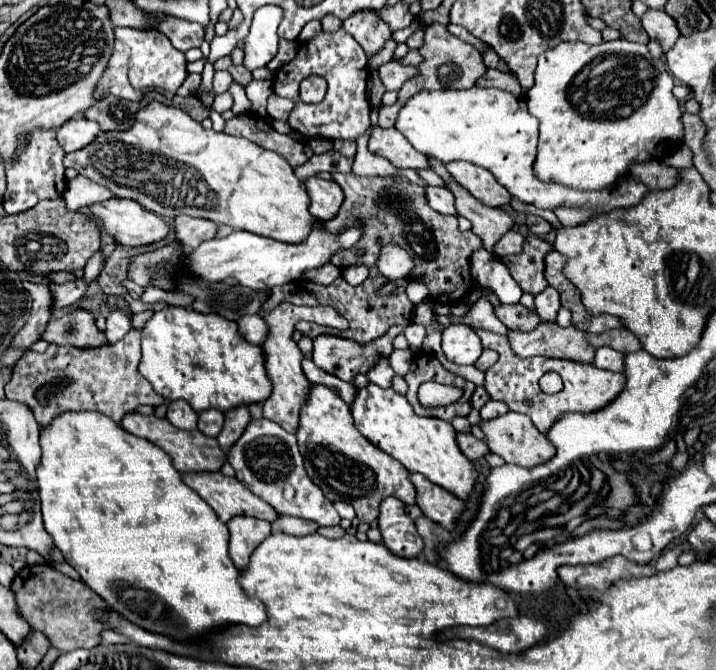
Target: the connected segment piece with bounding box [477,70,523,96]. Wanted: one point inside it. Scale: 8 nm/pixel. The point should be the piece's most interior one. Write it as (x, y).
(496, 78)

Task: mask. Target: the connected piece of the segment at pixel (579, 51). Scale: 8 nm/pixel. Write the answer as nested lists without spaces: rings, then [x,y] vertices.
[[[619,38],[615,42],[603,42],[597,46],[591,44],[583,44],[583,42],[563,42],[547,52],[543,52],[539,56],[539,64],[535,70],[535,86],[527,90],[525,96],[527,108],[529,112],[539,120],[541,124],[541,136],[539,136],[539,148],[537,148],[537,158],[533,162],[533,174],[541,180],[541,182],[555,182],[573,190],[603,190],[607,186],[611,186],[613,182],[617,182],[619,178],[623,178],[627,174],[627,166],[637,160],[637,162],[645,162],[645,160],[661,160],[669,154],[671,146],[675,144],[675,148],[683,142],[683,126],[679,122],[681,118],[681,110],[679,110],[679,102],[673,96],[673,76],[667,72],[665,64],[661,58],[653,58],[647,50],[645,44],[637,44],[637,42],[629,42],[625,38]]]

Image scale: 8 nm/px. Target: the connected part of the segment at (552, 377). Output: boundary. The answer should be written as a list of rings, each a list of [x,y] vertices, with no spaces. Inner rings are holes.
[[[547,372],[545,376],[542,376],[539,380],[539,385],[541,390],[545,390],[547,394],[555,394],[563,388],[561,376],[555,374],[555,372]]]

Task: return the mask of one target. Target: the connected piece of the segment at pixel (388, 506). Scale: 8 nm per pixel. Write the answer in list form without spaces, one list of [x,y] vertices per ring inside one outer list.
[[[385,498],[381,502],[379,530],[383,544],[399,558],[415,558],[423,550],[423,540],[419,538],[413,520],[405,514],[405,504],[399,498]]]

